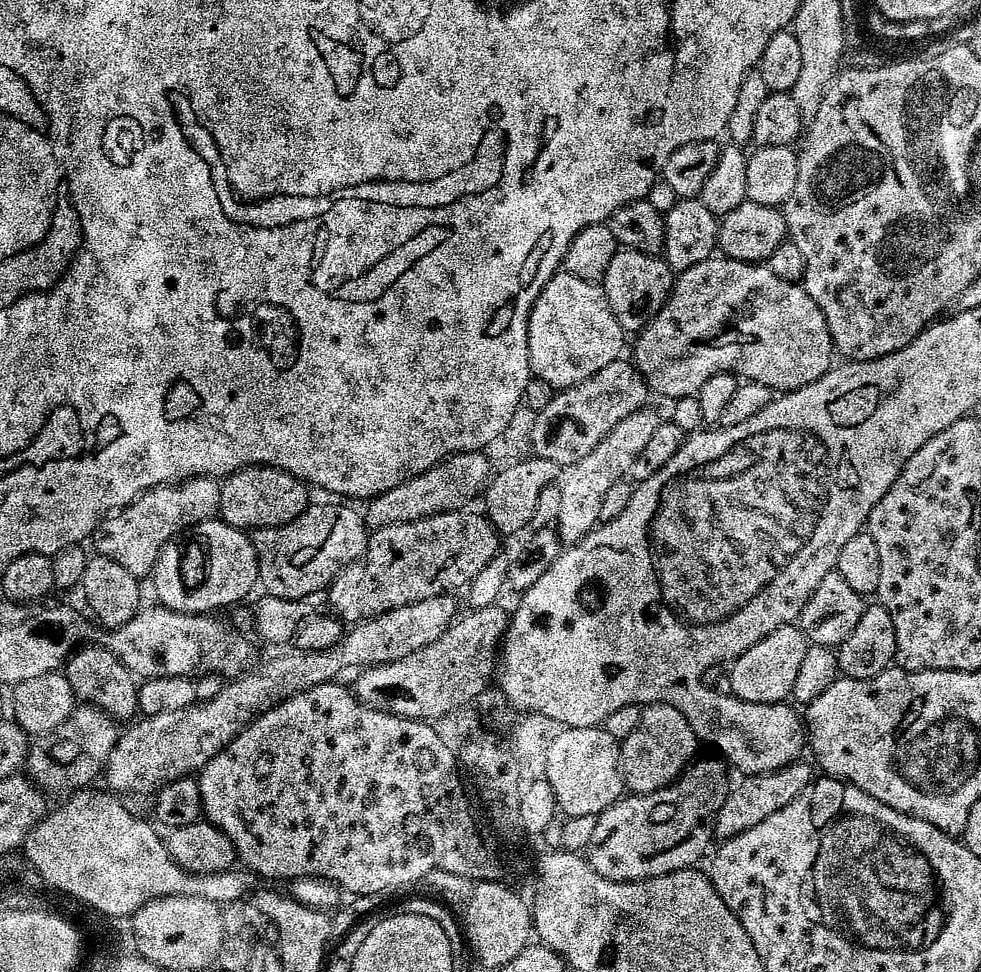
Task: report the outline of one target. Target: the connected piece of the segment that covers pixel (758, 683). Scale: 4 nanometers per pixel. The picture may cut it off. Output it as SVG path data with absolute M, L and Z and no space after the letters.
M789 626L774 630L758 646L754 646L742 654L731 665L731 695L740 700L755 704L783 704L791 697L794 684L798 682L798 672L802 670L802 662L806 662L806 654L810 641L804 637L800 626Z

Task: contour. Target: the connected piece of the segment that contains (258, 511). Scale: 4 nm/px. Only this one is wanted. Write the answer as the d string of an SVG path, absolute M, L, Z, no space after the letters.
M243 468L223 481L218 516L225 524L241 530L281 528L308 511L308 492L309 485L277 468Z

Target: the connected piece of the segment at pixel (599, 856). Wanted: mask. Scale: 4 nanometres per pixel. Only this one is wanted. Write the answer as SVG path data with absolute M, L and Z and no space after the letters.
M718 758L697 759L683 776L670 787L652 795L627 795L610 810L597 817L603 831L610 830L608 836L593 845L588 854L589 863L594 866L608 864L607 875L612 878L641 878L650 880L660 877L665 872L680 872L696 866L706 854L712 840L715 839L716 819L721 808L728 800L730 783L728 784L727 765Z

